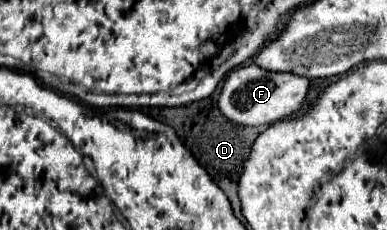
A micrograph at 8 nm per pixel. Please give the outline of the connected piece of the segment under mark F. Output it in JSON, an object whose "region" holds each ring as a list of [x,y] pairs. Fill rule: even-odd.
{"region":[[[254,65],[238,67],[224,79],[222,91],[218,95],[218,109],[226,119],[238,125],[270,125],[284,117],[290,117],[302,107],[308,85],[310,81],[306,77],[290,73],[270,73]]]}

